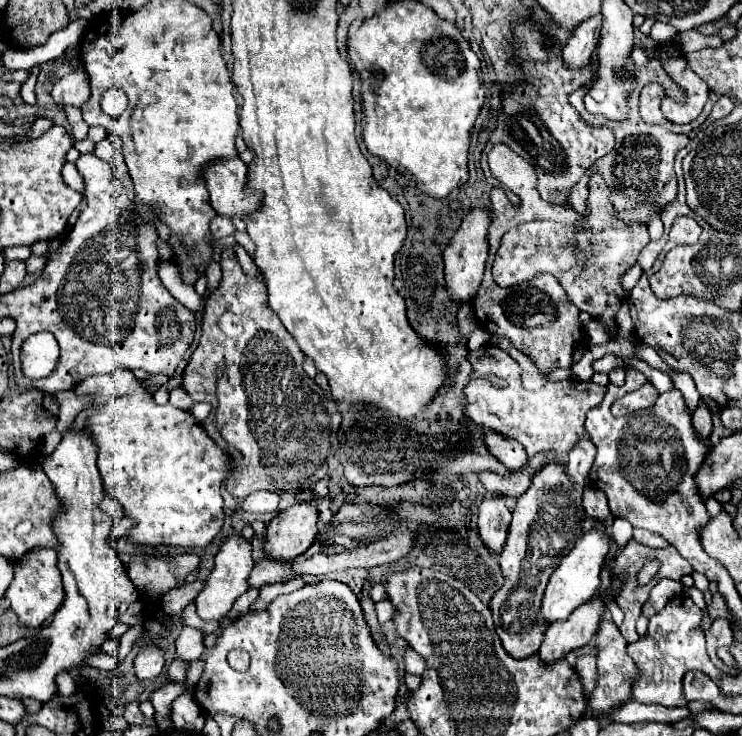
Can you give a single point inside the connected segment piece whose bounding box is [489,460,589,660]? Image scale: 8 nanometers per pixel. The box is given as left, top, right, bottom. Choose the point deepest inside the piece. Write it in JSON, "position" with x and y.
{"position":[547,519]}

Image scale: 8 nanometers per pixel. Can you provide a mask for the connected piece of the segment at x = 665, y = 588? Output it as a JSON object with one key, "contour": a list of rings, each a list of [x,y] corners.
{"contour":[[[661,580],[649,594],[649,600],[643,604],[643,616],[651,618],[653,614],[657,614],[657,610],[661,610],[665,606],[665,602],[679,594],[683,590],[683,584],[673,582],[673,580]]]}

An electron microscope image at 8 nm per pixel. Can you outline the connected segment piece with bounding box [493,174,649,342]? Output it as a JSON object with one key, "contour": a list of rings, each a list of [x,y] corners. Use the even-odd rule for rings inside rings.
{"contour":[[[595,174],[589,188],[589,208],[591,214],[585,216],[591,228],[587,230],[567,230],[563,224],[539,220],[527,222],[509,230],[495,254],[493,280],[503,286],[517,286],[533,280],[535,276],[547,272],[553,274],[569,300],[581,310],[589,312],[597,322],[601,322],[611,338],[629,338],[637,342],[633,332],[633,322],[629,318],[627,294],[621,286],[621,276],[637,262],[639,252],[649,244],[647,226],[617,222],[613,216],[613,206],[609,200],[611,190],[605,186],[603,178]],[[525,264],[525,266],[517,266]]]}

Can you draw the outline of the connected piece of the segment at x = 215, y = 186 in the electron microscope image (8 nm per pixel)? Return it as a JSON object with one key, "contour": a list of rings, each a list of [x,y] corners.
{"contour":[[[235,156],[233,160],[219,160],[203,170],[211,206],[221,216],[239,216],[255,212],[261,206],[261,192],[247,192],[247,164]]]}

